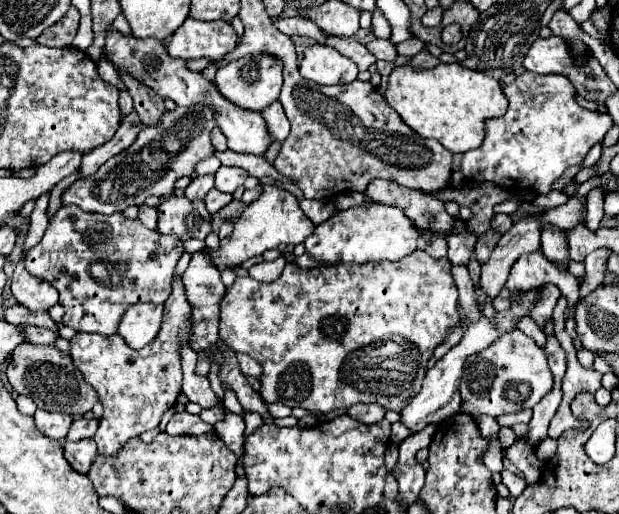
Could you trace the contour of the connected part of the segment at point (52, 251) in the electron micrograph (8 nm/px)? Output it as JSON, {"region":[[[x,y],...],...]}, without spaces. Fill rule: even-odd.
{"region":[[[64,205],[48,221],[48,229],[38,245],[24,253],[24,269],[54,285],[60,293],[60,305],[64,307],[64,325],[86,331],[112,335],[118,331],[122,313],[130,303],[164,303],[170,295],[170,281],[174,267],[182,257],[182,241],[174,235],[162,235],[158,231],[146,229],[138,219],[128,219],[124,213],[96,215],[80,211],[80,207]]]}

